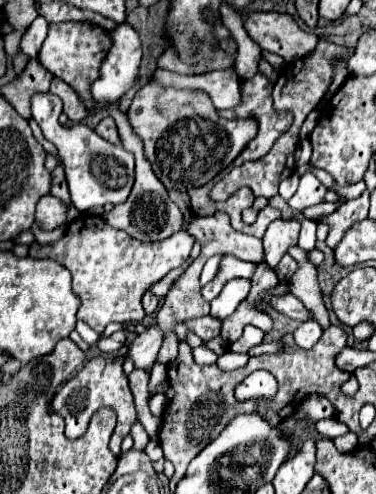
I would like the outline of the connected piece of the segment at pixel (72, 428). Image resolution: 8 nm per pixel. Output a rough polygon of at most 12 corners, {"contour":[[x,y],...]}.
{"contour":[[97,355],[61,385],[51,409],[65,437],[87,431],[103,405],[117,411],[109,447],[137,417],[123,355]]}

